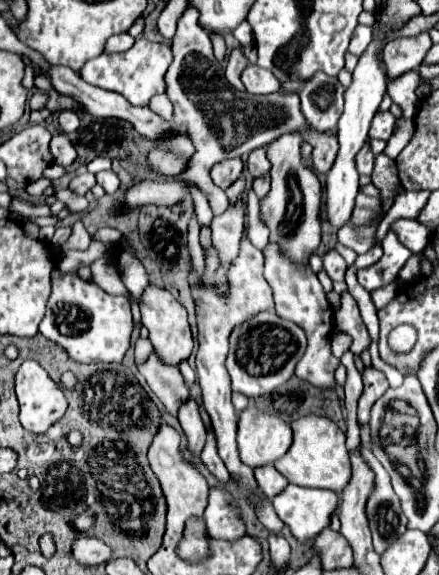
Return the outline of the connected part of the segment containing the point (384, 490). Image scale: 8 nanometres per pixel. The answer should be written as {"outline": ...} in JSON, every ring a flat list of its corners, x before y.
{"outline":[[360,446,360,454,374,472,374,490,366,502,366,516,374,538,374,550,382,554,392,544,392,540,404,534,408,520,404,518,400,498,396,496,384,466,376,460,372,450]]}

